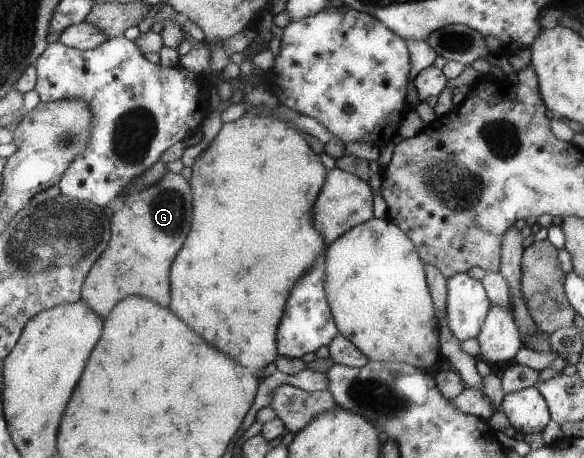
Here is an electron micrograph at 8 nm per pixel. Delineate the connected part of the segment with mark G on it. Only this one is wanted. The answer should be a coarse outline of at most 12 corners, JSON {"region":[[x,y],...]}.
{"region":[[166,172],[110,215],[80,300],[102,319],[126,296],[168,305],[190,181]]}

